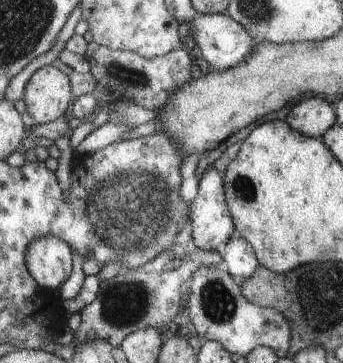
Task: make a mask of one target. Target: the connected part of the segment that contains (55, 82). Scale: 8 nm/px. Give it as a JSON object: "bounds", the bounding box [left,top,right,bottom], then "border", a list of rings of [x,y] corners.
{"bounds":[23,64,75,124],"border":[[[51,64],[39,68],[23,91],[26,111],[36,124],[47,124],[69,114],[75,101],[69,75]]]}

